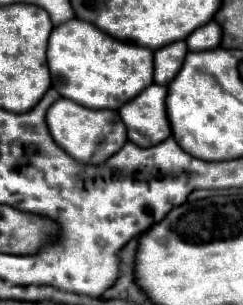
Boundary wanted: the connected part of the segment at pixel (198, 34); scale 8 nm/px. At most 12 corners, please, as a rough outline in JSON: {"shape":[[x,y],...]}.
{"shape":[[215,20],[187,38],[189,50],[211,50],[221,44],[223,30]]}

